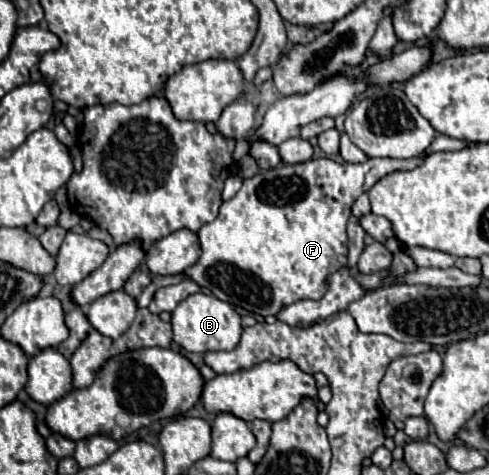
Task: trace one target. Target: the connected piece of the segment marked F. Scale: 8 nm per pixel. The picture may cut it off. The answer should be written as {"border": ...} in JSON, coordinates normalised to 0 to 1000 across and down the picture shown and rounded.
{"border":[[[650,333],[532,362],[519,375],[499,379],[479,417],[454,425],[450,451],[438,467],[409,480],[405,501],[413,535],[405,552],[380,568],[380,581],[409,606],[425,606],[442,627],[536,669],[569,661],[573,648],[597,640],[601,632],[654,632],[671,611],[671,581],[708,560],[708,472],[724,421],[757,400],[785,366],[798,366],[802,358],[834,358],[859,341],[863,333],[753,333],[744,345],[687,345],[675,333]]]}

